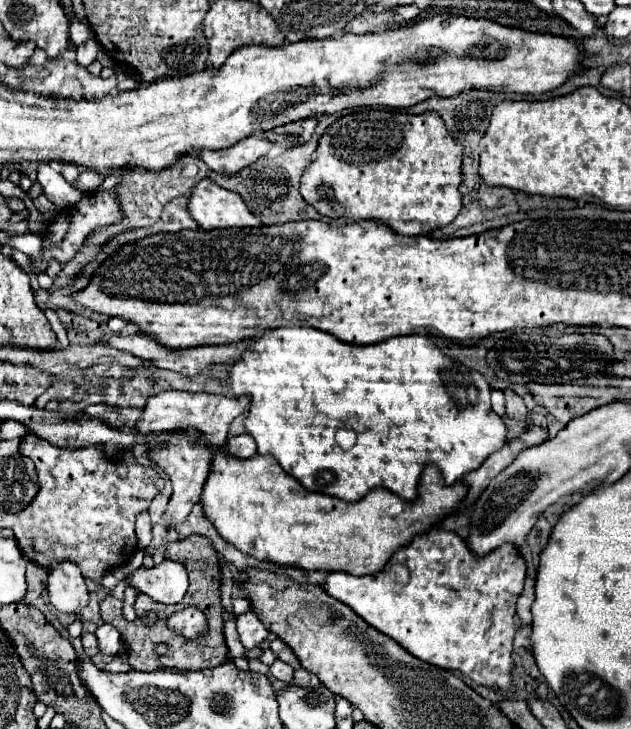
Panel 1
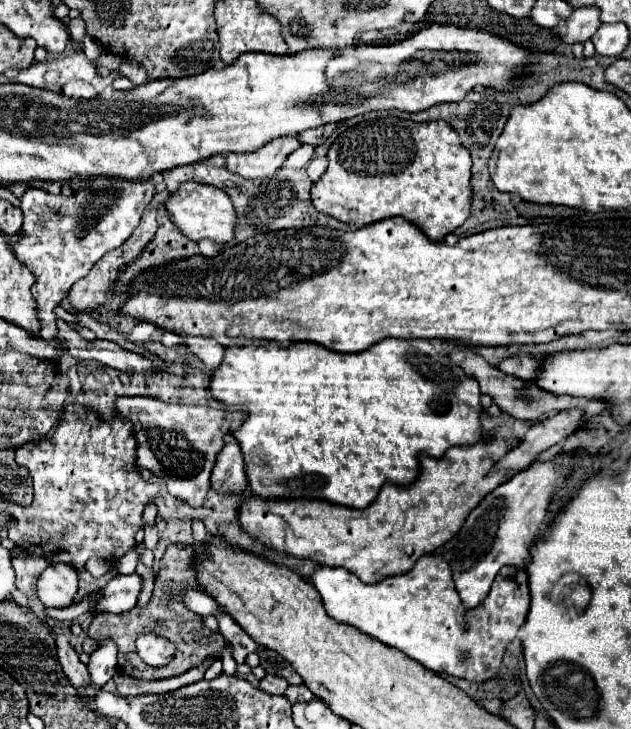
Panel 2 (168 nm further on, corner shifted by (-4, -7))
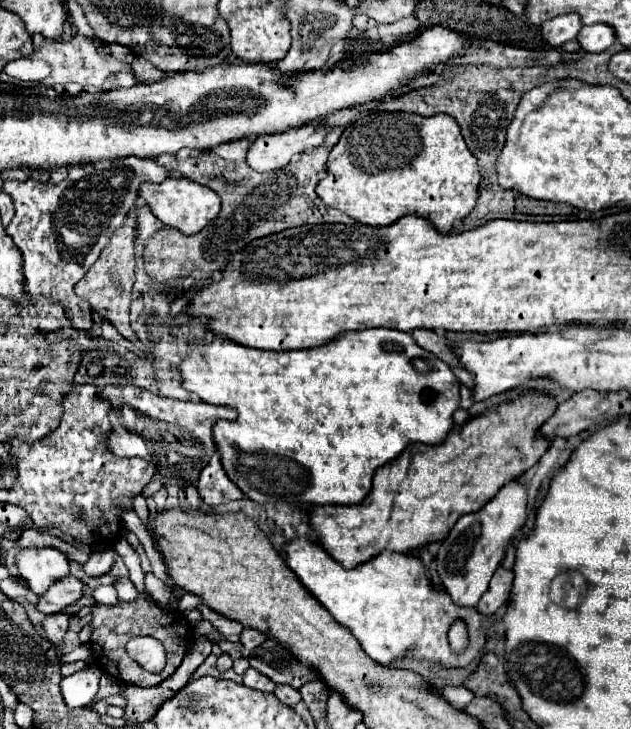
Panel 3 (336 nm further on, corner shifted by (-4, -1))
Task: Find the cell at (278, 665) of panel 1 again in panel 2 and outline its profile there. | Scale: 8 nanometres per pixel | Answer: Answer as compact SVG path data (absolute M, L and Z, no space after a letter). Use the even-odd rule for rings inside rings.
M265 676L263 680L261 680L261 690L265 690L265 692L269 692L269 694L283 694L285 690L287 690L287 682L281 678L281 676Z

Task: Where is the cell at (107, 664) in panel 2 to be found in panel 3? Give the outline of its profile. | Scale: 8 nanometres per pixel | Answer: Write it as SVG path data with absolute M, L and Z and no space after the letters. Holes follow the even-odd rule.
M91 664L87 670L75 672L67 678L61 680L61 694L63 694L63 702L67 702L67 706L77 708L77 706L85 706L99 690L99 678L103 676L103 672L99 670L99 666Z

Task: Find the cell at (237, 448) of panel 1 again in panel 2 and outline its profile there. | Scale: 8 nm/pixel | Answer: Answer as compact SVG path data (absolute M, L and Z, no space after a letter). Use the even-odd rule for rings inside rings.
M229 440L225 448L217 456L217 464L211 474L213 488L221 494L245 492L247 490L247 474L243 464L243 452L235 440Z

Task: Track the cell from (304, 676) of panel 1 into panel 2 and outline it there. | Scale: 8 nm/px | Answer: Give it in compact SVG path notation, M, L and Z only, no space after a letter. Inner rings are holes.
M299 684L299 686L289 686L285 690L285 696L291 700L291 704L295 702L309 702L313 698L311 690L305 686L305 684Z

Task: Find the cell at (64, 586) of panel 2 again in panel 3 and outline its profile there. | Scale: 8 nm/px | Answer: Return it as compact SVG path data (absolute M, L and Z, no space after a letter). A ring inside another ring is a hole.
M23 548L15 556L15 566L35 594L43 594L53 582L69 574L69 560L57 548Z

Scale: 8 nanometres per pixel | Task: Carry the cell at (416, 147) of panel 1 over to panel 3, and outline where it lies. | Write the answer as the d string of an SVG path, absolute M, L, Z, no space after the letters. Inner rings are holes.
M377 112L363 118L363 124L347 126L337 146L329 154L327 176L317 184L319 198L361 224L389 226L401 216L415 214L431 220L431 224L447 234L455 220L465 218L479 198L479 166L469 152L459 124L449 114L435 114L431 118L409 112Z

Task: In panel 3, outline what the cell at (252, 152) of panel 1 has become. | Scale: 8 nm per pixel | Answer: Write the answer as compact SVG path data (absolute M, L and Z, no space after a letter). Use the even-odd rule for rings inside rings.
M303 124L279 134L259 136L247 154L247 164L257 172L277 170L289 164L291 156L325 142L327 128L323 124Z

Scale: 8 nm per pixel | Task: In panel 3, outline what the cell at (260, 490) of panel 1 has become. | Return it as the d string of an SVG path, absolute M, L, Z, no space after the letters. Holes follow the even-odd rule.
M525 390L523 396L471 418L465 426L455 426L439 446L427 444L407 446L399 454L399 458L395 458L393 462L385 464L375 472L373 488L363 502L351 506L313 506L311 526L319 534L319 542L339 564L343 564L345 568L355 568L361 562L375 556L381 548L409 552L413 548L427 546L431 542L447 538L451 526L455 526L455 522L463 514L481 510L507 482L515 480L517 476L521 476L539 462L539 458L549 448L551 438L539 438L537 432L539 426L543 426L543 422L547 422L547 418L553 414L555 406L557 402L551 396L541 394L539 390Z

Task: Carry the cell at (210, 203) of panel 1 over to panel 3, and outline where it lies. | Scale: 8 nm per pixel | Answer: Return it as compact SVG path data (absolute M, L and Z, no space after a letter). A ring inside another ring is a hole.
M167 178L161 184L141 184L139 188L139 196L145 200L145 204L151 208L151 212L169 228L179 230L181 234L197 234L199 230L205 228L205 224L209 224L221 208L221 200L211 194L211 190L207 190L205 186L199 186L193 180L187 178Z

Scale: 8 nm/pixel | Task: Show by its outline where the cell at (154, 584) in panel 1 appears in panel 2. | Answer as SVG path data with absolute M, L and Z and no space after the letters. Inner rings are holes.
M117 574L103 590L95 612L127 612L135 608L137 596L143 590L143 578L139 574Z

